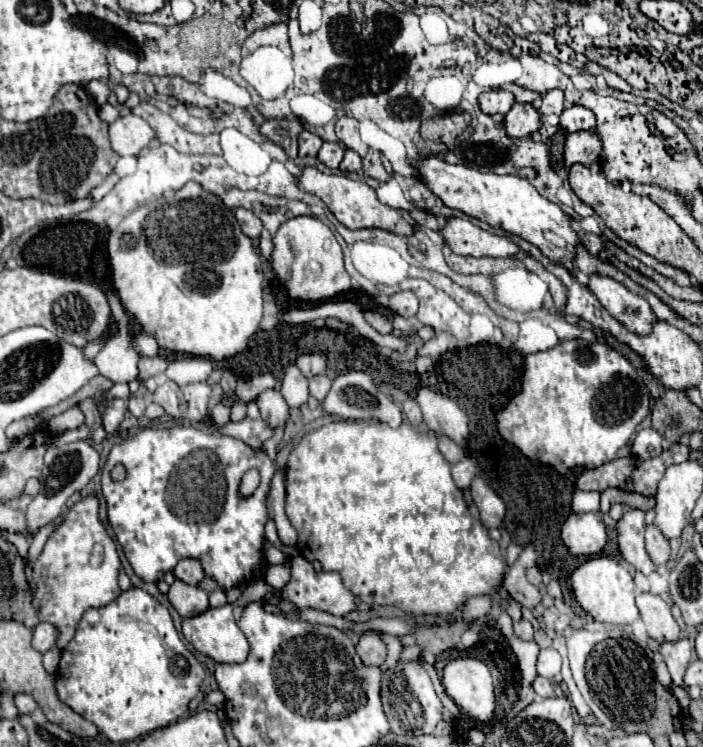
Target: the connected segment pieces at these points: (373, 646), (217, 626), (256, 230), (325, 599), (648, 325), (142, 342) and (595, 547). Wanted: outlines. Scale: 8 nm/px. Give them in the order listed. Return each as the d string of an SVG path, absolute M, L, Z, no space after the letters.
M368 632L368 634L360 636L356 652L364 664L380 666L386 658L386 646L380 640L380 632Z
M230 604L220 606L220 608L208 608L206 612L194 616L194 618L184 618L182 634L200 654L210 656L212 660L222 662L222 664L240 664L248 658L248 652L250 652L250 644L248 644L246 636L234 622Z
M238 208L238 210L236 210L236 220L238 220L242 232L244 232L248 238L258 238L258 236L260 236L262 224L260 224L260 218L258 218L252 210Z
M302 556L290 558L290 572L292 572L290 582L282 588L280 596L282 596L282 600L290 600L292 604L296 604L300 610L316 608L316 610L330 612L334 616L346 616L348 612L352 612L356 608L356 598L350 590L344 588L338 572L324 572L324 570L316 572L312 568L312 564Z
M592 274L588 288L600 300L600 304L614 316L620 324L624 324L630 332L646 336L652 332L656 316L650 304L642 298L626 290L620 282Z
M148 334L136 336L136 338L134 338L134 346L136 346L136 350L138 350L140 356L156 356L160 350L156 338L152 338L152 336L148 336Z
M600 512L570 514L562 524L562 542L574 556L592 556L602 552L608 534L600 522Z

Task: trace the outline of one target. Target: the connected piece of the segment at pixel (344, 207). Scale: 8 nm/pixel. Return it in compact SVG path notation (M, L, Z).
M306 166L306 168L302 168L302 174L298 176L298 184L304 192L316 194L330 208L330 212L338 218L338 222L344 224L348 230L380 228L380 230L394 232L398 236L412 236L412 232L416 230L414 222L406 220L398 210L382 204L378 200L376 192L366 182L358 182L358 180L352 180L352 178L340 176L340 174L324 174L316 168Z

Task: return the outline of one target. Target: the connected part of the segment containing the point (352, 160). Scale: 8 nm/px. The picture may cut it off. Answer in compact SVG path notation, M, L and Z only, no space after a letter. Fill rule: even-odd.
M346 150L344 160L340 162L340 170L342 172L360 172L362 170L362 158L356 152Z

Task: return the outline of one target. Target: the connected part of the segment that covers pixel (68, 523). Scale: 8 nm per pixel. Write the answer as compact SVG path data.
M88 494L84 500L66 508L56 530L44 544L42 554L32 562L32 606L38 610L42 622L50 622L58 628L60 636L56 646L60 650L72 640L84 610L106 606L122 592L118 586L122 564L114 540L98 518L98 506L98 498Z

